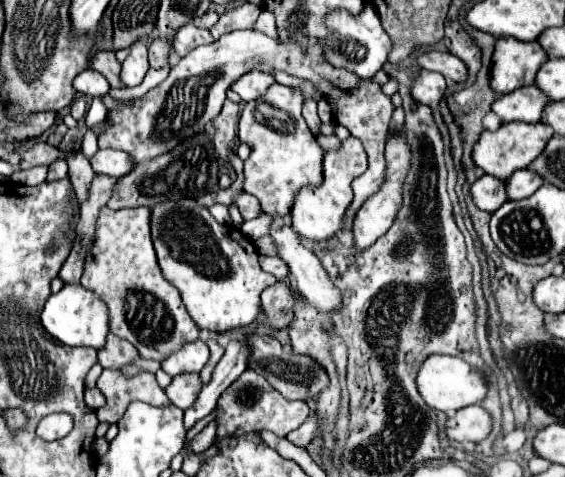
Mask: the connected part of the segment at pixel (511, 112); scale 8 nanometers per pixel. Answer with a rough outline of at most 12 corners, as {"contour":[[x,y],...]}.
{"contour":[[535,85],[499,95],[493,113],[503,123],[537,123],[549,97]]}

